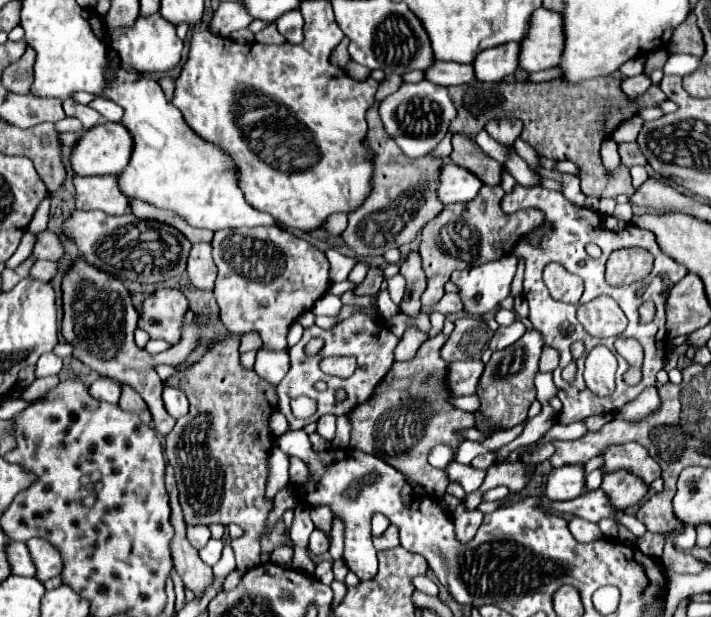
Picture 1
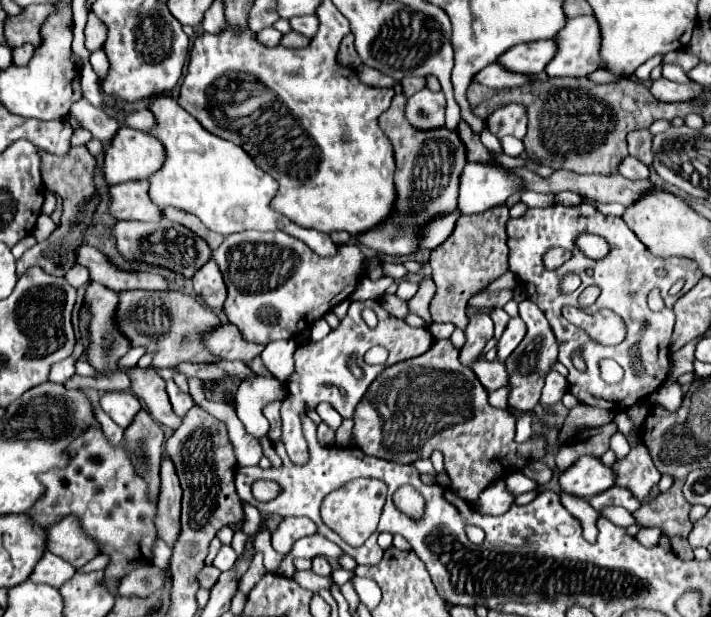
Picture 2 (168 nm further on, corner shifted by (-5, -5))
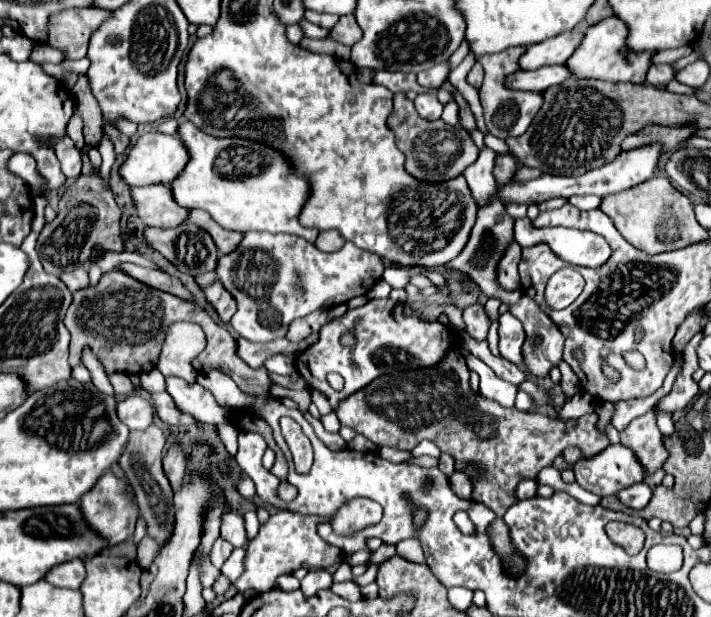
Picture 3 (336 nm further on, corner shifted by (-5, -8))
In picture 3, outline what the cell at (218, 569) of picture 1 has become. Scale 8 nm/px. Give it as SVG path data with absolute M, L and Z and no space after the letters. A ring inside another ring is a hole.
M256 511L246 512L244 515L244 524L247 532L248 539L254 538L259 531L260 524Z

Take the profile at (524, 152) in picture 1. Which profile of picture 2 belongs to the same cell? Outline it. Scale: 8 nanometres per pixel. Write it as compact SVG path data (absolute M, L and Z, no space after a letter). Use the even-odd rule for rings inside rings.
M504 137L504 139L502 139L502 149L504 149L506 155L518 157L518 155L522 155L524 143L522 143L520 139L514 139L514 137Z

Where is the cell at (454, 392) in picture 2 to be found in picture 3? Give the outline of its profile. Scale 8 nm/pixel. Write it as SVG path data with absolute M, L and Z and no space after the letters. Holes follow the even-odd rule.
M454 348L434 368L406 370L376 378L356 394L344 398L336 416L344 426L366 436L376 446L412 450L420 440L430 440L442 452L458 458L456 470L462 470L468 460L478 462L488 474L480 480L472 480L472 500L486 504L498 516L518 502L514 494L518 482L536 478L556 456L562 456L564 448L576 446L582 450L582 458L592 458L592 454L598 454L610 444L608 436L596 430L596 412L576 420L560 420L536 412L504 408L494 400L472 394L468 374L464 358Z

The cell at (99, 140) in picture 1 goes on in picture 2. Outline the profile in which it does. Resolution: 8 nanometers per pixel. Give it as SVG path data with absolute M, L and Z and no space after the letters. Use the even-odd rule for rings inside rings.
M120 127L104 151L104 179L108 185L148 179L164 161L164 147L148 133Z

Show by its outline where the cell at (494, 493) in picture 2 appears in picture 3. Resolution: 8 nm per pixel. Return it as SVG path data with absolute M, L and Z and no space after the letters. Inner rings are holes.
M528 478L528 480L522 480L520 484L518 484L518 490L516 490L516 496L518 496L518 500L526 500L526 498L530 498L530 496L536 496L536 490L538 490L538 480L534 478Z

